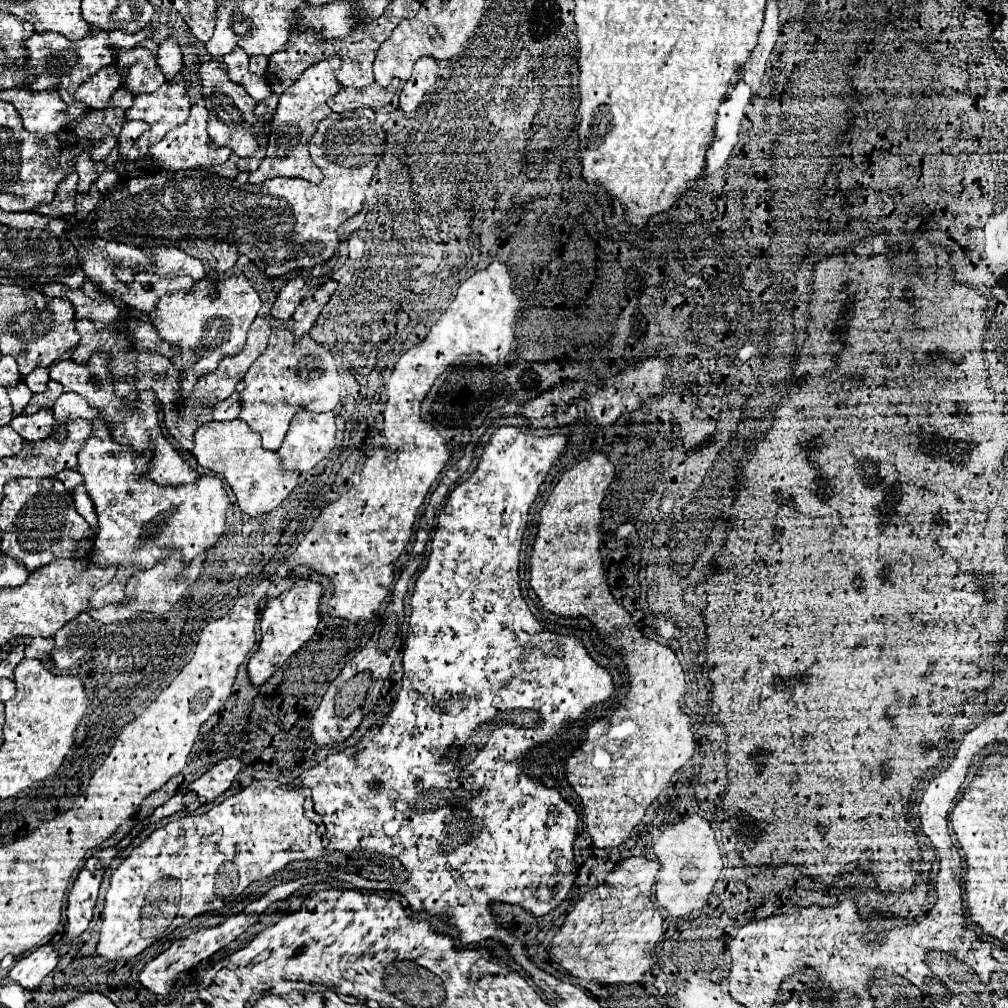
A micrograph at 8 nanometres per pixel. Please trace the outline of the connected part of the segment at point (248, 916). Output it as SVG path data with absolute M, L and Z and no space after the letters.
M294 882L278 884L278 886L274 886L266 896L262 896L260 900L250 902L242 914L230 916L224 924L214 926L214 928L206 928L206 930L198 930L196 934L190 934L190 936L184 938L184 940L172 942L172 946L170 946L166 952L162 952L160 956L152 958L152 960L142 968L142 972L140 972L140 982L142 982L150 992L154 992L154 994L158 994L158 996L166 996L166 994L174 988L174 984L176 984L176 980L178 980L178 976L180 976L182 972L186 972L186 970L198 966L202 960L212 958L218 950L222 950L224 946L228 946L232 940L236 940L246 928L257 921L258 917L256 917L255 914L262 914L262 912L264 912L272 902L276 902L276 900L286 900L286 898L290 898L290 896L294 894L294 890L300 888L300 886L304 886L304 882L302 882L302 884L300 884L300 882L298 882L298 884L294 884Z

